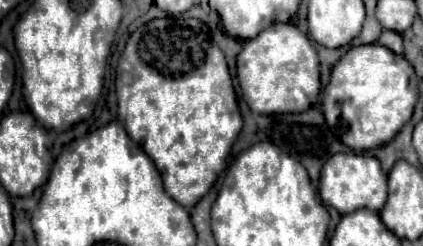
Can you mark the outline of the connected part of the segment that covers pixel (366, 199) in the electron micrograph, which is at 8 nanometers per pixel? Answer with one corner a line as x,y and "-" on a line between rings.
336,153
332,155
320,175
320,197
324,205
334,207
340,215
358,211
358,209
372,209
380,211
388,197
388,177
382,173
380,161
372,155
354,155
354,153

